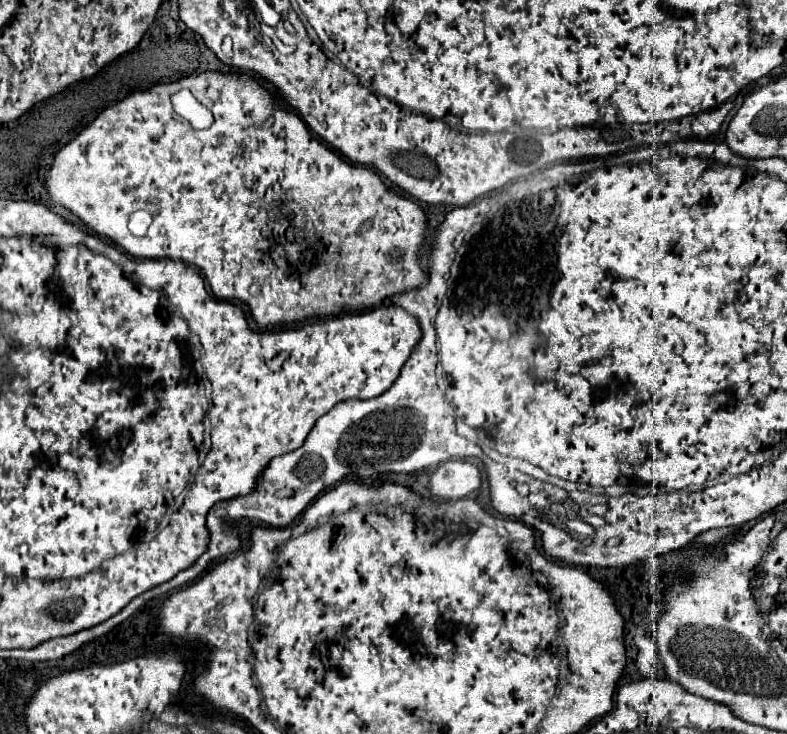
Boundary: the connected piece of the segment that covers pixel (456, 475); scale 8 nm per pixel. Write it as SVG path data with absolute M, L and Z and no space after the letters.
M445 461L429 477L429 493L441 499L463 499L479 485L481 473L469 461Z

